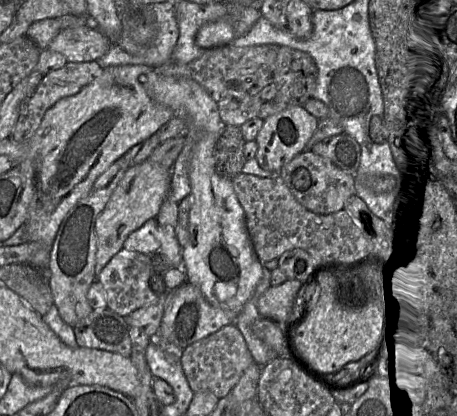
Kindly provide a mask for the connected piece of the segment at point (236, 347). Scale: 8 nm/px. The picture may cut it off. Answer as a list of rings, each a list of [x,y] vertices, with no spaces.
[[[233,323],[187,346],[182,351],[184,374],[194,393],[209,391],[219,399],[226,396],[238,383],[244,371],[253,362],[246,341]]]

